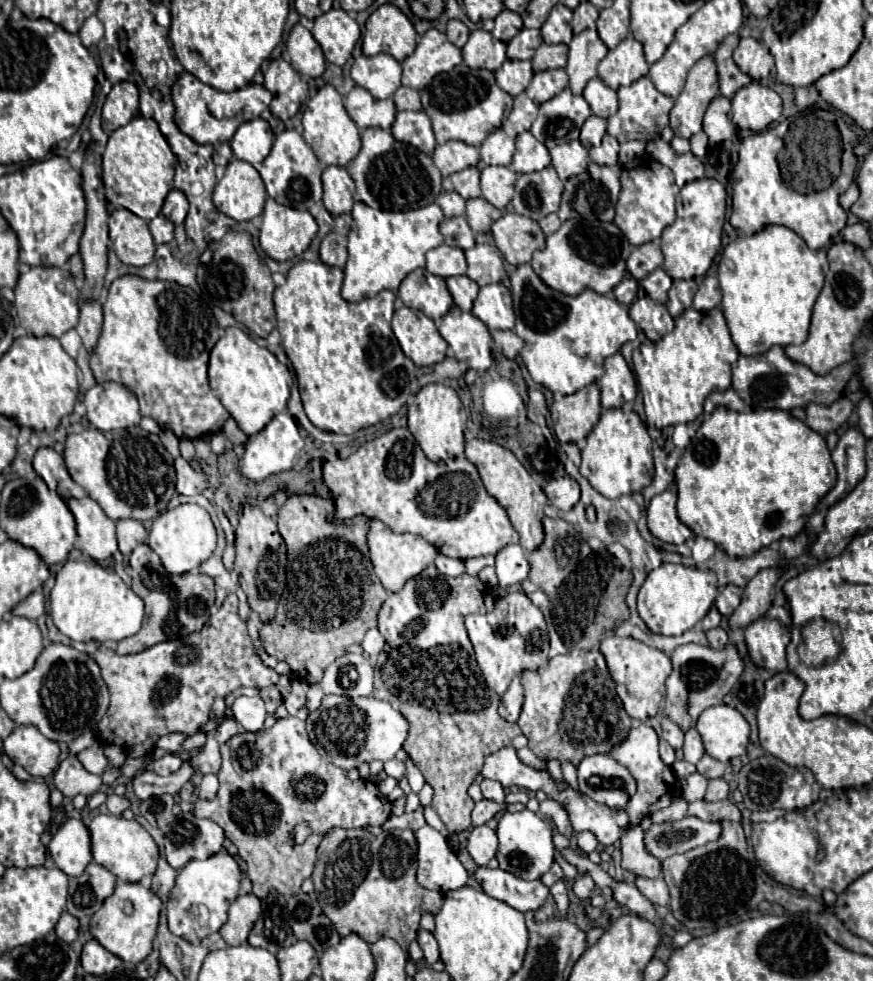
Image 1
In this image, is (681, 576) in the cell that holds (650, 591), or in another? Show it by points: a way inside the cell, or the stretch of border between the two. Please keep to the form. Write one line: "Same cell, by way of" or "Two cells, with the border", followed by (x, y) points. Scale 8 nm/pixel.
Same cell, by way of (665, 587)

